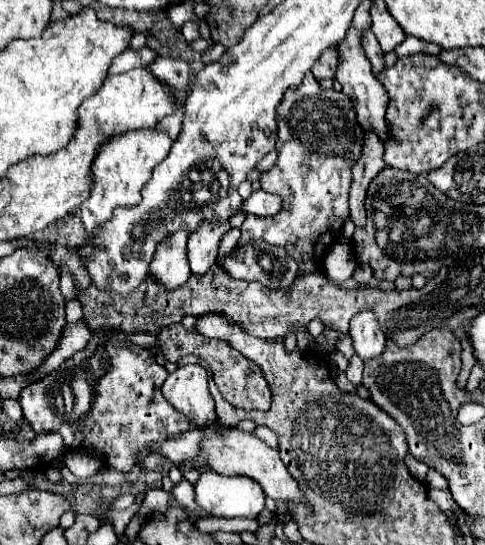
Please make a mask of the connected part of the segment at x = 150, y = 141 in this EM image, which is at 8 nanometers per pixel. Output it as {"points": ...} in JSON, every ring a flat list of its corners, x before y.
{"points":[[176,99,174,113,158,121,156,127,110,137,108,143,104,141,104,145,96,149,96,157,92,161,90,197,88,201,84,201,84,205,80,205,80,217,88,233,94,231,98,225,102,225,106,219,110,219,116,207,130,207,140,203,142,199,140,191,150,179,152,169,170,153,170,147,182,129,182,119,184,119,184,101]]}

